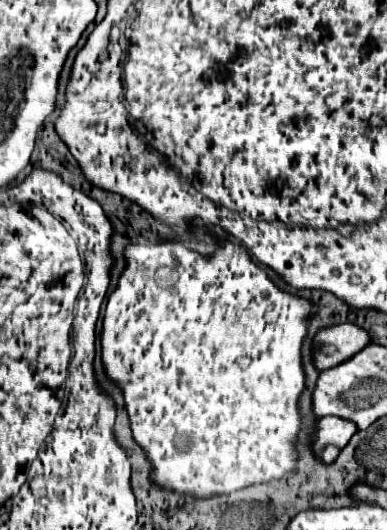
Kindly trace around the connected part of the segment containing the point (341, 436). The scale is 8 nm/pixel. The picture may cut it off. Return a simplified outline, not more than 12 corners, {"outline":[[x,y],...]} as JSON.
{"outline":[[325,416],[313,452],[331,464],[355,432],[355,422]]}

